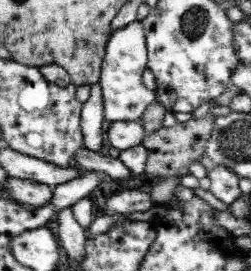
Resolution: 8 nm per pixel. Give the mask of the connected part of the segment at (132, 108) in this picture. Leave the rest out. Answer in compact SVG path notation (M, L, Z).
M135 20L121 29L114 30L105 48L98 81L104 98L104 119L110 122L140 120L146 107L155 101L155 90L142 84L142 72L147 68L148 59L142 23Z

